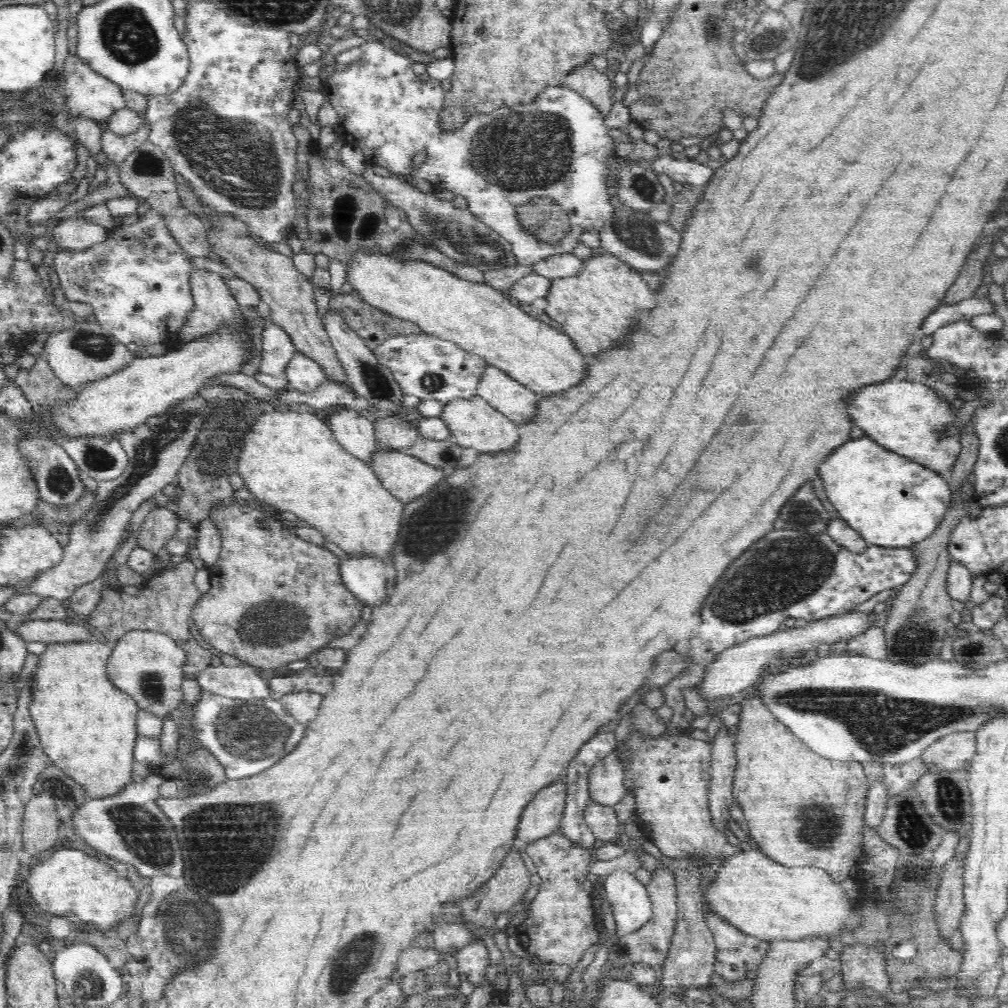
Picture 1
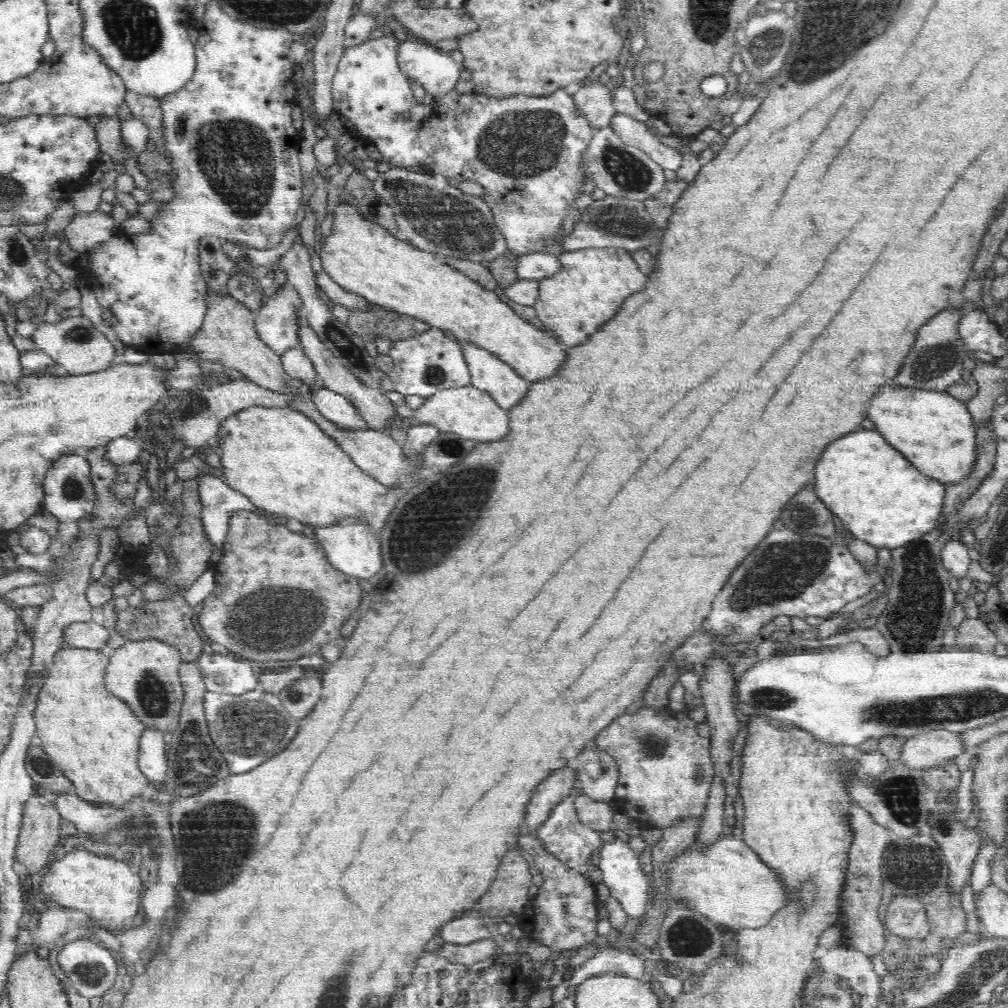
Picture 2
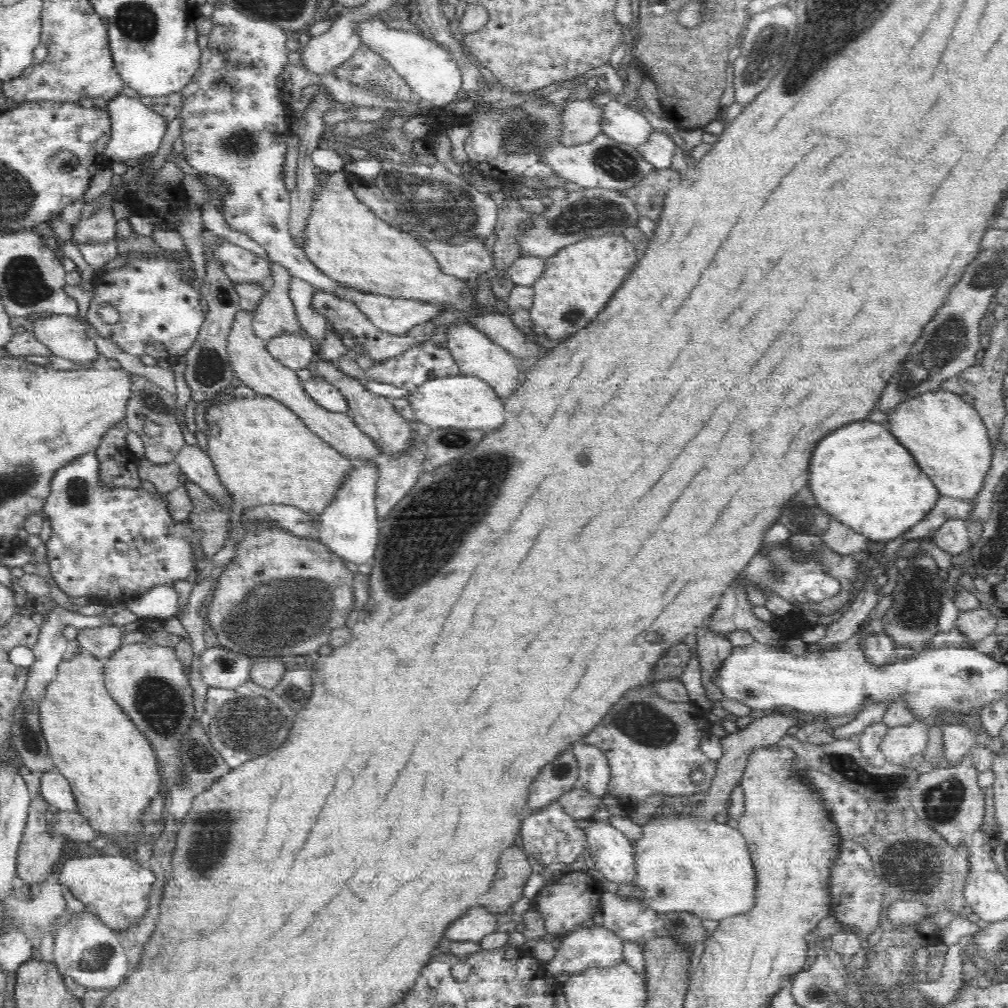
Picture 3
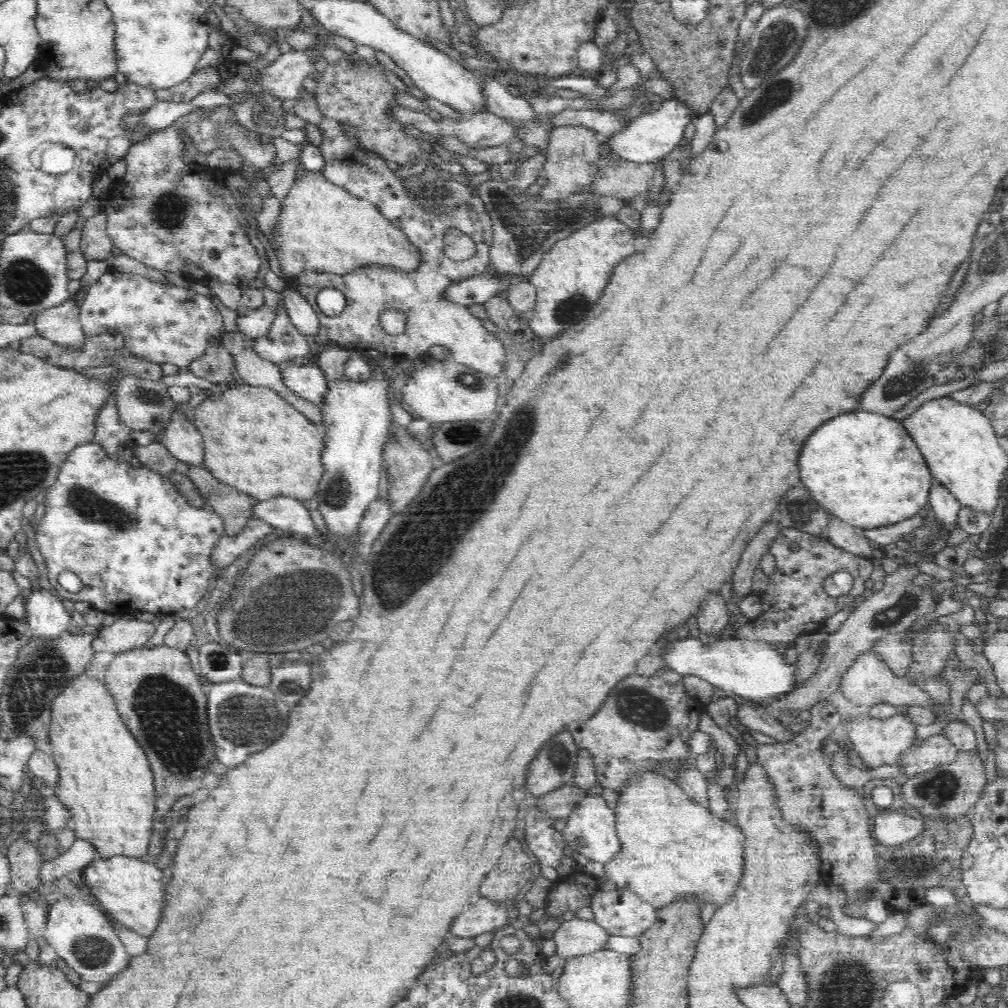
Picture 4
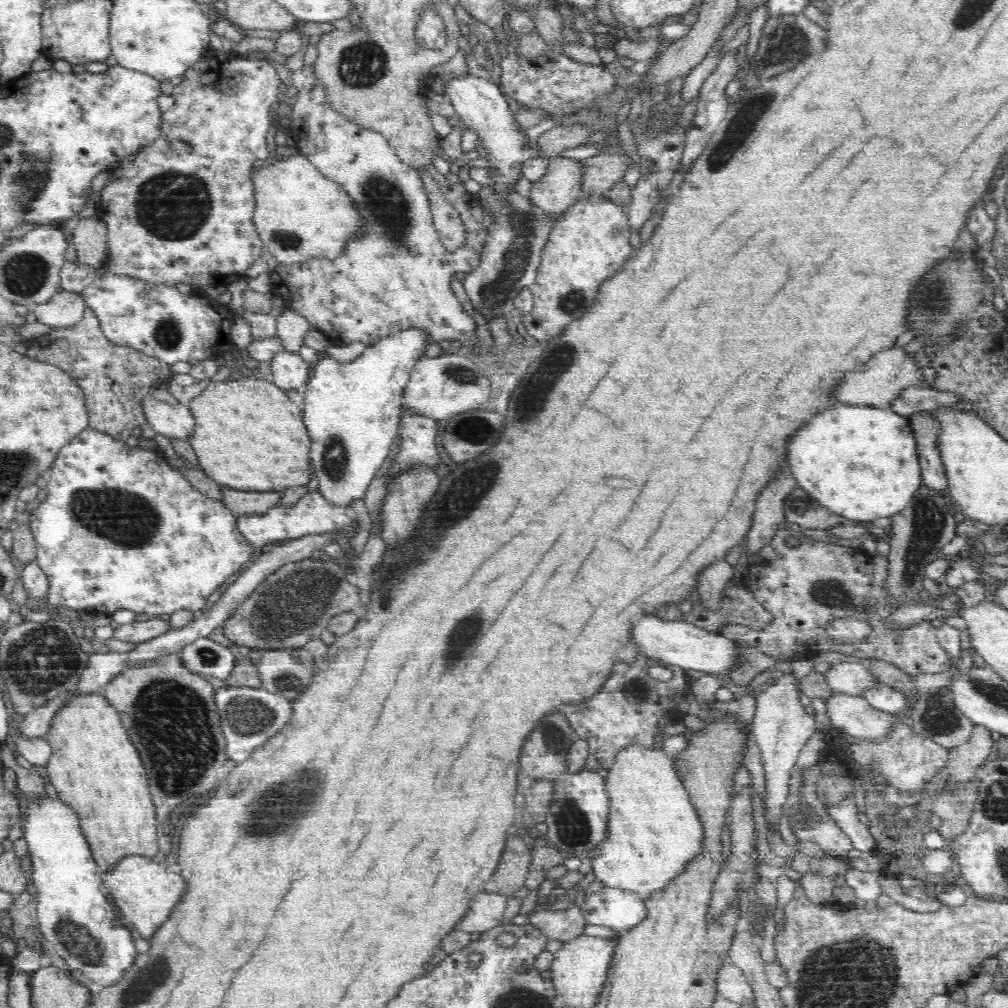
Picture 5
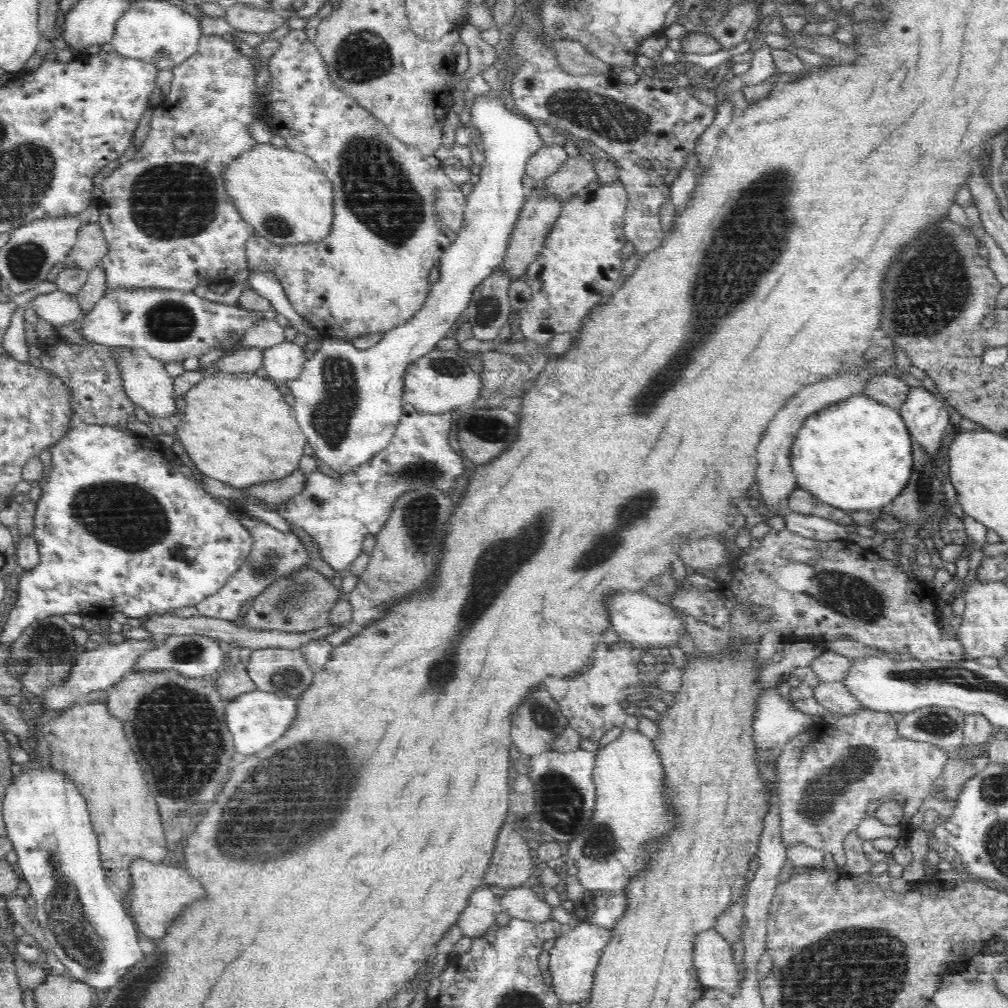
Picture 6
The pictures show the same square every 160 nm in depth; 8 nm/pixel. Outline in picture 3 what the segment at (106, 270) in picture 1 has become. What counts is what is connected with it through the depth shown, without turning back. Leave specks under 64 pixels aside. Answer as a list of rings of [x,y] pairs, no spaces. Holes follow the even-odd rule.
[[[216,4],[212,14],[212,29],[208,34],[208,46],[201,52],[199,69],[193,79],[181,90],[183,100],[177,114],[180,118],[179,140],[182,143],[181,158],[201,174],[217,176],[226,182],[228,194],[222,196],[219,212],[232,230],[238,230],[258,242],[275,263],[281,264],[289,273],[300,280],[309,282],[315,289],[324,292],[336,292],[342,300],[353,301],[361,309],[362,314],[369,317],[370,322],[381,331],[404,335],[416,324],[426,322],[445,310],[439,304],[426,304],[419,300],[406,298],[388,298],[347,287],[326,276],[318,267],[306,258],[306,253],[296,245],[289,231],[290,190],[284,183],[284,164],[286,158],[286,142],[293,135],[290,129],[290,104],[282,101],[278,87],[278,76],[284,72],[288,64],[288,37],[282,29],[262,20],[251,20],[244,13],[238,12],[226,4]],[[146,252],[122,267],[108,270],[100,278],[101,286],[94,289],[85,320],[87,326],[118,344],[127,354],[138,357],[146,354],[175,364],[179,356],[187,355],[205,319],[200,292],[191,283],[196,276],[192,278],[188,274],[192,272],[192,266],[192,261],[180,255],[176,260],[170,260]],[[106,304],[118,310],[117,323],[104,323],[98,315],[98,309]]]

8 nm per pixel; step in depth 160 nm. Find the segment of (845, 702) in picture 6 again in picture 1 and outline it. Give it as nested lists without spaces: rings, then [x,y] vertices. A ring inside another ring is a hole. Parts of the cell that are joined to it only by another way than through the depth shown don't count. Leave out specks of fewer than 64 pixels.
[[[966,731],[938,738],[924,750],[922,761],[944,770],[964,769],[976,752],[976,733]]]

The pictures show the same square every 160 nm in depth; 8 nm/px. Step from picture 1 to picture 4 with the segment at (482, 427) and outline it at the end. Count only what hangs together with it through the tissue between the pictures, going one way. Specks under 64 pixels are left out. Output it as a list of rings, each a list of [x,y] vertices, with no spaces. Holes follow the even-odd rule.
[[[453,358],[436,362],[416,370],[403,388],[402,406],[412,415],[412,419],[423,419],[430,424],[444,422],[472,421],[495,418],[500,407],[498,402],[497,380],[485,373],[474,371],[466,365],[456,363]]]

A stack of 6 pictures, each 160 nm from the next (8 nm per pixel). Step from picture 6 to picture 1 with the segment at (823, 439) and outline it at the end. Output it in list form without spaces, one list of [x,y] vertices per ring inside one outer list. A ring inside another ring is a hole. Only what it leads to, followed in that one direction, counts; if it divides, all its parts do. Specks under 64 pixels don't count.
[[[864,436],[836,448],[820,466],[824,491],[838,511],[840,519],[857,530],[868,544],[888,548],[910,547],[916,542],[926,540],[940,526],[946,510],[950,508],[953,492],[938,471],[931,471],[914,461],[910,462],[906,457],[890,452],[890,449],[876,442],[873,438]]]

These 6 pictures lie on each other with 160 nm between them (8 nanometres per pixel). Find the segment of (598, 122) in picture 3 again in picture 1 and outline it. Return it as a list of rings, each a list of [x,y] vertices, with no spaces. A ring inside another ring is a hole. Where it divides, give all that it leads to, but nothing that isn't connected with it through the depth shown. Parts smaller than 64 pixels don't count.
[[[594,65],[576,67],[562,79],[561,85],[570,88],[587,101],[594,103],[598,112],[608,116],[613,101],[610,100],[610,81],[605,73],[600,73]]]

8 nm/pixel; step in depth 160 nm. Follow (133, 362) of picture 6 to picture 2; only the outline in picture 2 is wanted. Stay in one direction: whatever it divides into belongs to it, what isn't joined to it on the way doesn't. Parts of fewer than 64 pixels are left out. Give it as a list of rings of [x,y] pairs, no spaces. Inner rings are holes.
[[[200,474],[197,478],[203,507],[201,523],[209,544],[215,549],[226,540],[233,512],[247,510],[256,513],[257,508],[246,496],[230,488],[216,475]]]

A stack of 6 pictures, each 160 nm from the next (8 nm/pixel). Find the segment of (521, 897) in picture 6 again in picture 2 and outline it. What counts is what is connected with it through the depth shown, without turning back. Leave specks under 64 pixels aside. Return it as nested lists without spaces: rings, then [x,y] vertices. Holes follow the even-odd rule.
[[[604,947],[585,963],[574,968],[572,979],[568,983],[560,984],[552,991],[552,1002],[560,1002],[568,996],[583,981],[598,974],[615,973],[633,977],[637,980],[646,980],[646,965],[644,960],[638,957],[638,953],[628,950],[614,950],[612,947]]]

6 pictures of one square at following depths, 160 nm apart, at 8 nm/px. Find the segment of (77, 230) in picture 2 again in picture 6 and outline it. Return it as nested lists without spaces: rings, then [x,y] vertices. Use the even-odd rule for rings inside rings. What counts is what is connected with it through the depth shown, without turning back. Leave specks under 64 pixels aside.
[[[99,223],[82,224],[76,238],[76,244],[62,260],[65,268],[78,267],[87,271],[97,266],[106,256],[108,245]]]

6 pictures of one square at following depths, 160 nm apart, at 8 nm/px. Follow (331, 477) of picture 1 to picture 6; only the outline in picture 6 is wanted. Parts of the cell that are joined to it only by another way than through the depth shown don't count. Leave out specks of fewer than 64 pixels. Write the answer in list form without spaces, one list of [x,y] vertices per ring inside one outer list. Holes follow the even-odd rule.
[[[216,373],[204,376],[184,396],[186,410],[180,416],[177,439],[199,471],[234,488],[247,489],[263,481],[286,478],[299,469],[298,462],[304,456],[307,440],[293,417],[292,406],[284,397],[275,384],[268,382],[259,373]]]

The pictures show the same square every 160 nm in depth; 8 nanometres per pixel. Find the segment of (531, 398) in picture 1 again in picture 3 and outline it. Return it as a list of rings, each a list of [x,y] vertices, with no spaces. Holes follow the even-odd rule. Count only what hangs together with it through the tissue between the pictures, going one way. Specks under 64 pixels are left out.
[[[458,323],[450,325],[447,330],[447,347],[453,355],[454,361],[458,364],[462,375],[474,376],[485,381],[494,389],[498,397],[511,397],[514,392],[521,388],[523,374],[518,370],[512,357],[500,344],[490,340],[476,325]]]

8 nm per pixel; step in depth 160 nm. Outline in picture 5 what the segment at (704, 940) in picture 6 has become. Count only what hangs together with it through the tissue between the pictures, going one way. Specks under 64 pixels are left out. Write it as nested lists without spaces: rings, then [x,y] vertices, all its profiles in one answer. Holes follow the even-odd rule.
[[[722,960],[717,975],[717,992],[728,1000],[738,1004],[755,1004],[755,995],[748,985],[742,970],[733,963],[728,965]]]

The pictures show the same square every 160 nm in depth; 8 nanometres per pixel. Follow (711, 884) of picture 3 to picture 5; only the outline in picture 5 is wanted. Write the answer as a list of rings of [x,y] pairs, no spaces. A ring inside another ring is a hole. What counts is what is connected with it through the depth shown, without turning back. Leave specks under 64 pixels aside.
[[[644,744],[624,746],[616,756],[614,764],[606,772],[606,796],[610,799],[610,816],[607,817],[607,840],[590,853],[580,853],[578,858],[593,859],[592,872],[604,887],[632,891],[642,901],[654,892],[666,887],[678,877],[703,848],[702,821],[690,802],[690,795],[682,780],[678,778],[673,759],[661,748],[646,748]]]

